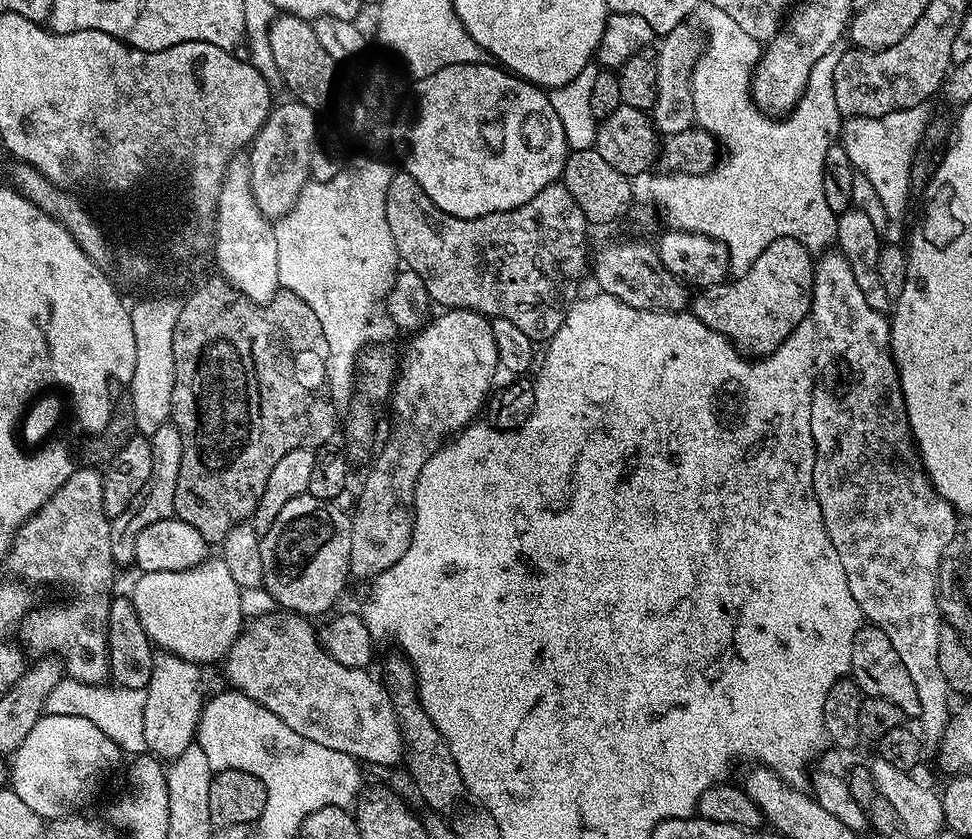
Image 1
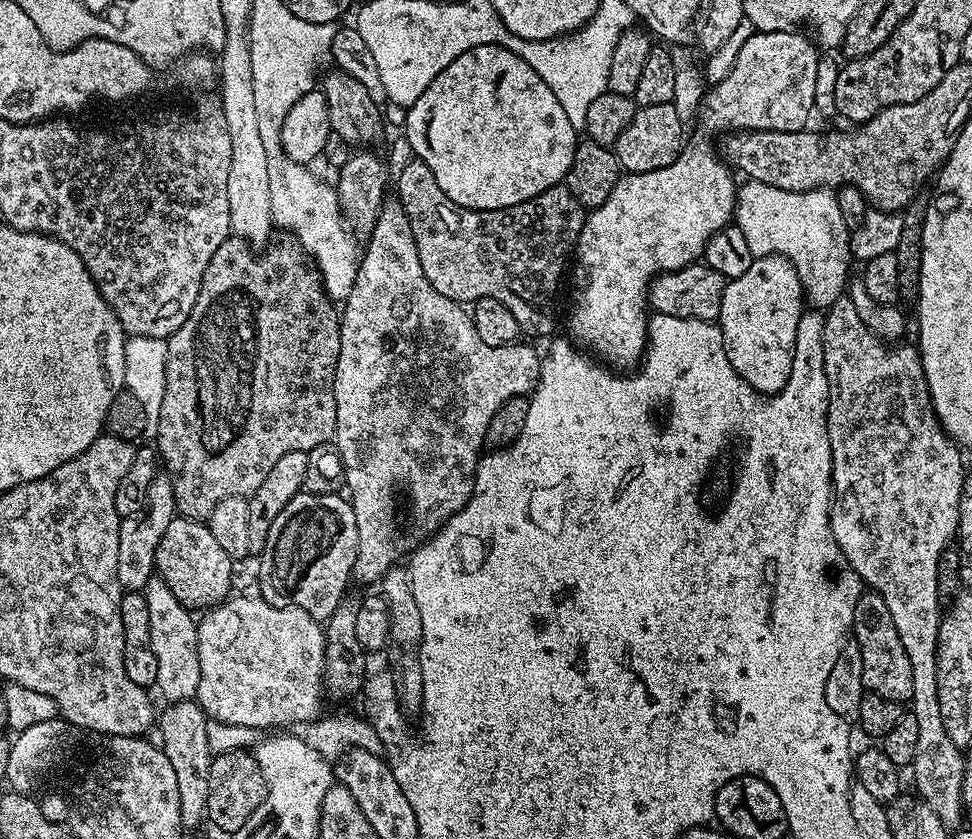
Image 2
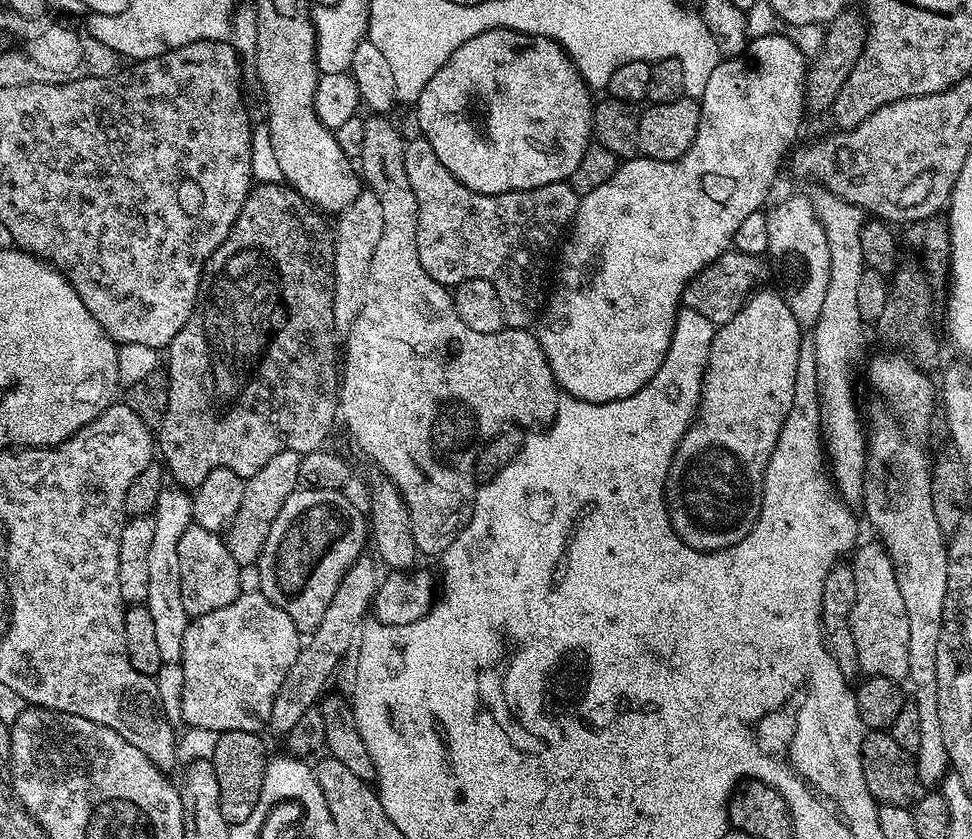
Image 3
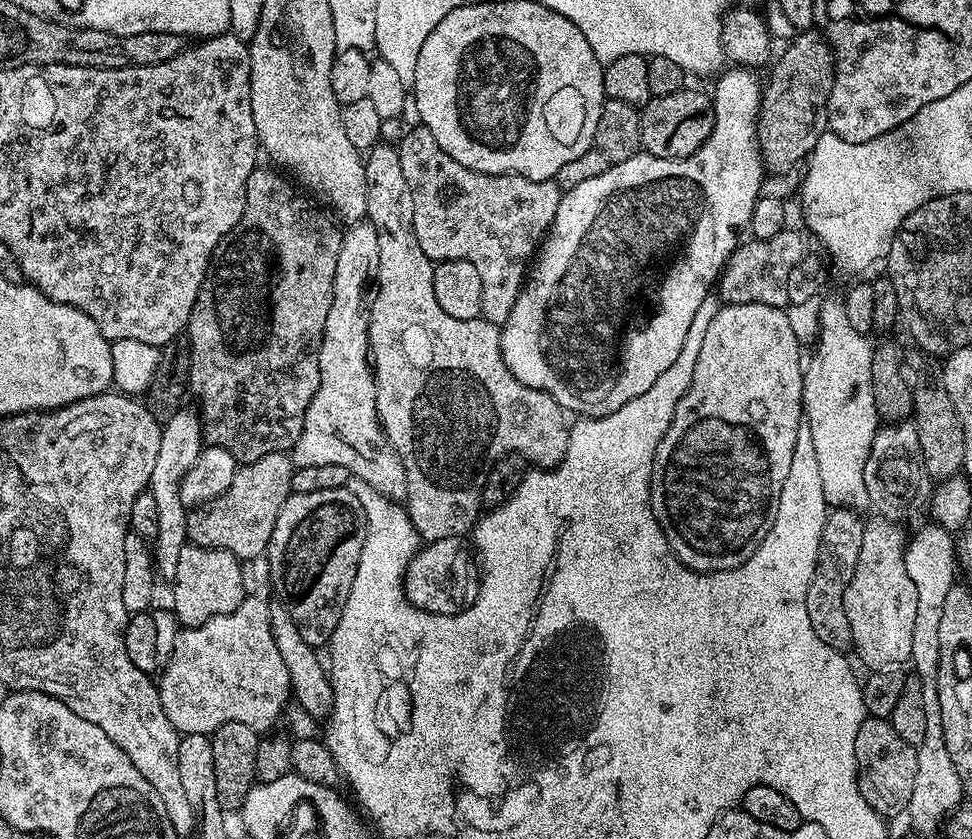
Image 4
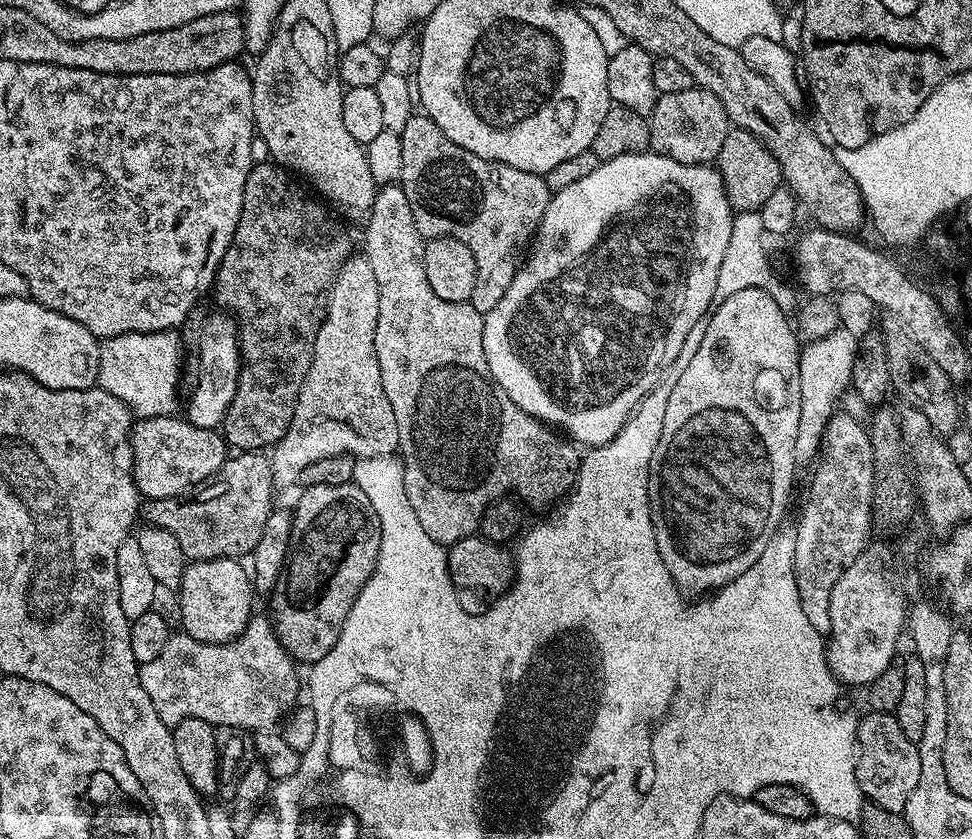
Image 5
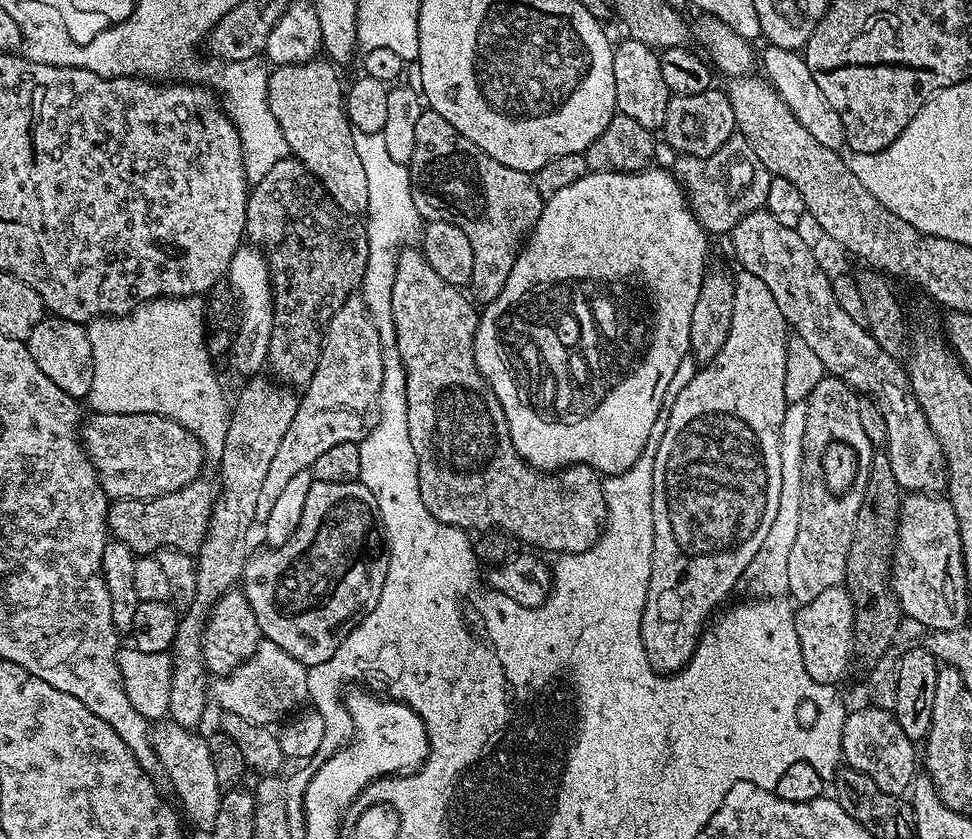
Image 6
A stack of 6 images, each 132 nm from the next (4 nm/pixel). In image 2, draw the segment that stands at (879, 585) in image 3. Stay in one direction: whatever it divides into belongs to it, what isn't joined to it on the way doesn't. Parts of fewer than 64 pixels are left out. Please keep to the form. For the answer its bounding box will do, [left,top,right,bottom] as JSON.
[851,590,911,701]

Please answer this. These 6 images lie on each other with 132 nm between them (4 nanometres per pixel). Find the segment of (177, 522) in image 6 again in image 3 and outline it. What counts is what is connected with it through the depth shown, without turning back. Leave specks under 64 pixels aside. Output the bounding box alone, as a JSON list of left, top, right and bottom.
[222,450,301,565]

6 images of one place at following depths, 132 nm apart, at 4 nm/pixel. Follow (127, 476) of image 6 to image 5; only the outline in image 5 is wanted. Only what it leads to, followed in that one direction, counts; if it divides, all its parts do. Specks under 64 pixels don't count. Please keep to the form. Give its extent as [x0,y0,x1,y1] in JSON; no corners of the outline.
[132,416,229,500]

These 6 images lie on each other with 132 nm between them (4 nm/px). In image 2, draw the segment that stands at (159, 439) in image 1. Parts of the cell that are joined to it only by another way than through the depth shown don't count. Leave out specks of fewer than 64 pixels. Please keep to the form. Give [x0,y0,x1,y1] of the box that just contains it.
[118,474,176,592]

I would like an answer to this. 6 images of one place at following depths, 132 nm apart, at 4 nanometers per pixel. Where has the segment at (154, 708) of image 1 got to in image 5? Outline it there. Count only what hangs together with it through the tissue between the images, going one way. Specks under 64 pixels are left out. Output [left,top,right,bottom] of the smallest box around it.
[186,314,240,429]

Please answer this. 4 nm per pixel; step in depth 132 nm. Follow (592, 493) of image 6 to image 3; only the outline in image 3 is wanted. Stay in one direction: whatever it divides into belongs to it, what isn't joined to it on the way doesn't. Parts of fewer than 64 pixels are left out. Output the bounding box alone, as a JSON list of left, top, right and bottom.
[338,114,562,557]

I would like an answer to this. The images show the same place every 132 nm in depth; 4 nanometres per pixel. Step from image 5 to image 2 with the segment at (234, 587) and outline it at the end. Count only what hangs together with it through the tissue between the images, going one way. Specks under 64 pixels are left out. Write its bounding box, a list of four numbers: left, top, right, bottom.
[156,514,234,610]

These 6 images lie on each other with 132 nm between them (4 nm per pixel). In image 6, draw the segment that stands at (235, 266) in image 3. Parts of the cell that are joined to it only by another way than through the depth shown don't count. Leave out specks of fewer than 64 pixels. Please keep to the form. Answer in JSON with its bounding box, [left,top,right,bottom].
[244,158,368,386]

